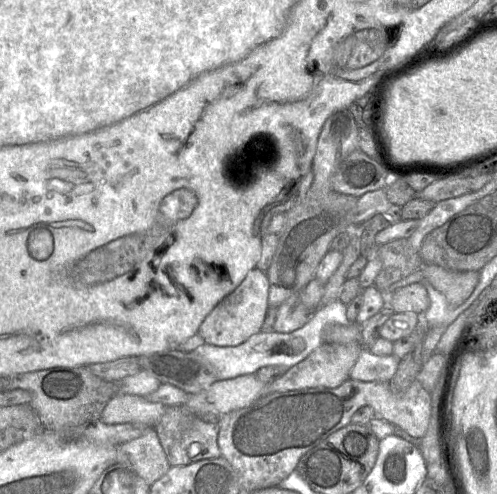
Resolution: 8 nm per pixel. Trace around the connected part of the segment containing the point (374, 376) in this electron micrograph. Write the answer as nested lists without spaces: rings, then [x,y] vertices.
[[[362,347],[350,372],[350,378],[364,382],[389,383],[395,375],[400,359],[394,355],[378,356]]]

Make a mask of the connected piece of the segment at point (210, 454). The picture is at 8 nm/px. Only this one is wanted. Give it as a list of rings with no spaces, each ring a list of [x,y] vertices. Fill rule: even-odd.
[[[184,405],[167,407],[154,428],[171,466],[221,456],[218,445],[219,425],[204,421],[200,415],[192,413]]]

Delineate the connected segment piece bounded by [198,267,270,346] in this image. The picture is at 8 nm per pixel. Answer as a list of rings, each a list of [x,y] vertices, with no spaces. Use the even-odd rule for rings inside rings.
[[[257,267],[250,270],[237,288],[224,297],[201,323],[198,333],[203,337],[205,344],[237,346],[262,331],[269,308],[269,288],[266,272]]]

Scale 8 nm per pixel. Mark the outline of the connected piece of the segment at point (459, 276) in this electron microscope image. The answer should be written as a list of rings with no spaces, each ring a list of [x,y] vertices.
[[[424,262],[419,269],[430,284],[446,297],[450,307],[456,307],[468,299],[480,278],[480,271],[458,272]]]

